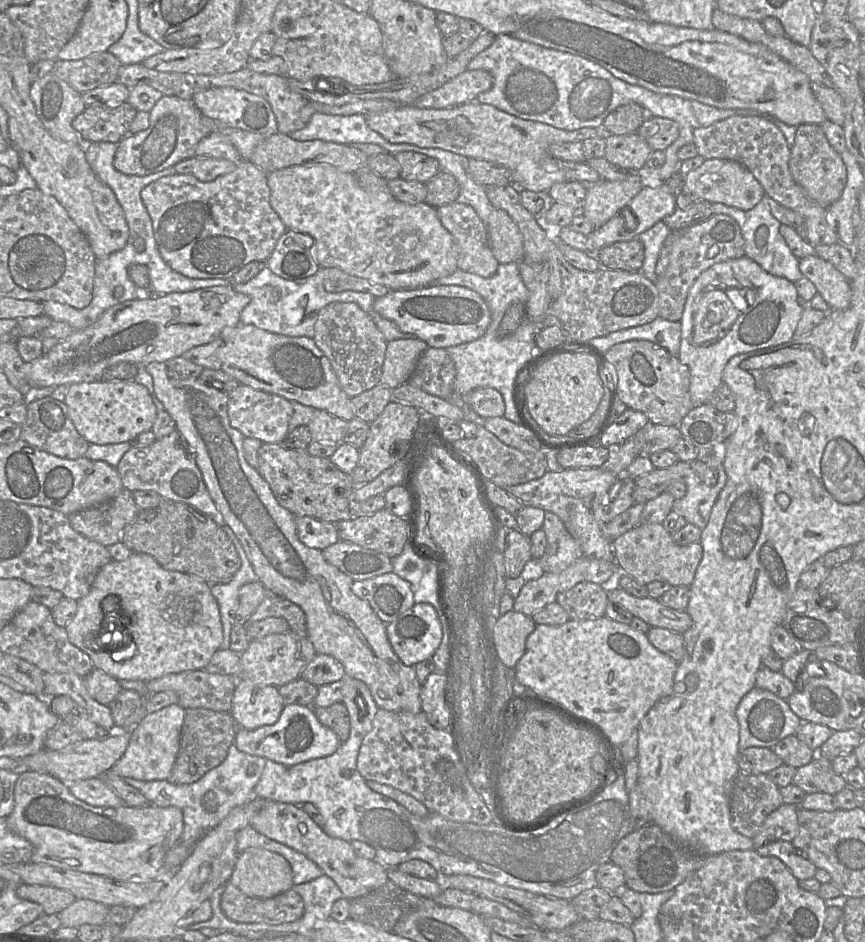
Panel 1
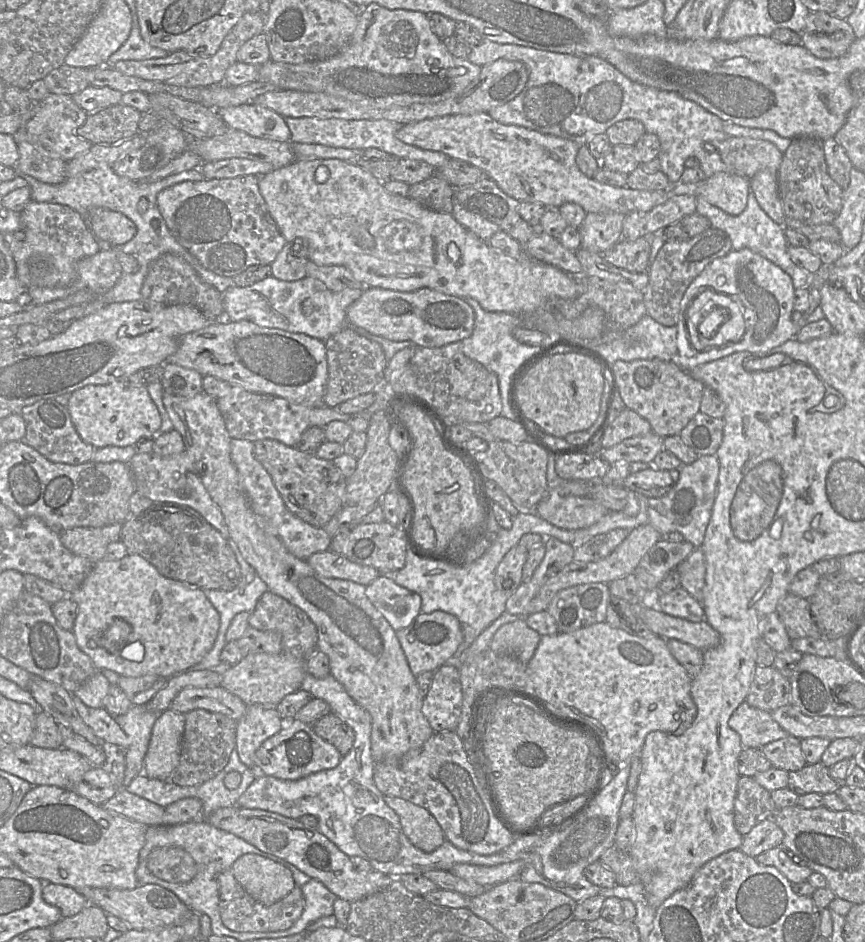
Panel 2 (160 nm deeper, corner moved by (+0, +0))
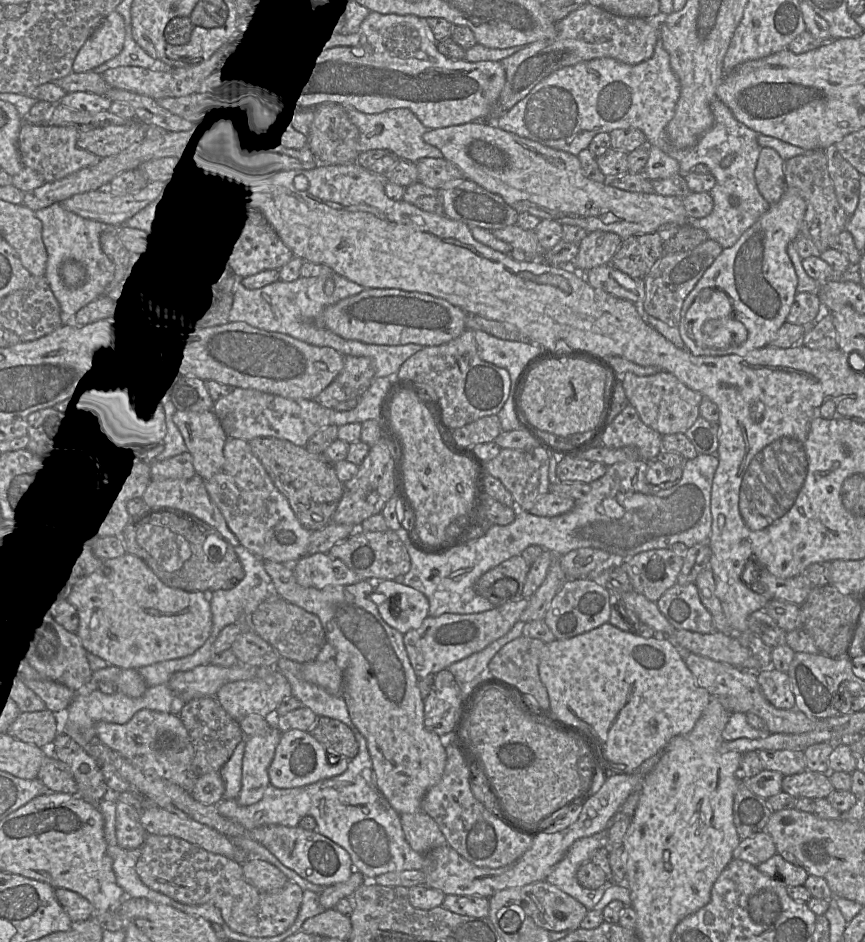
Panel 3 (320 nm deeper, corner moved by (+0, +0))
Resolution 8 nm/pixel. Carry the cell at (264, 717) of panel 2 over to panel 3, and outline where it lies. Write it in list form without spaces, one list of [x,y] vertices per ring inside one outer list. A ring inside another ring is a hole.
[[[271,718],[271,728],[267,734],[244,739],[242,786],[236,798],[240,806],[249,806],[260,801],[270,784],[268,768],[282,734],[273,726],[273,719]]]

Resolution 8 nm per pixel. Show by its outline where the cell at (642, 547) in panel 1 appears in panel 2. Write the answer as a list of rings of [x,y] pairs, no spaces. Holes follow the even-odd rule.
[[[695,548],[675,570],[680,574],[680,586],[702,604],[706,579],[706,561],[702,550]]]

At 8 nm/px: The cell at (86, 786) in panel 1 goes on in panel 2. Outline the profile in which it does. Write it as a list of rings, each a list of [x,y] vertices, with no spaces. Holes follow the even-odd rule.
[[[126,787],[119,789],[102,807],[146,826],[164,826],[165,808],[129,792]]]

